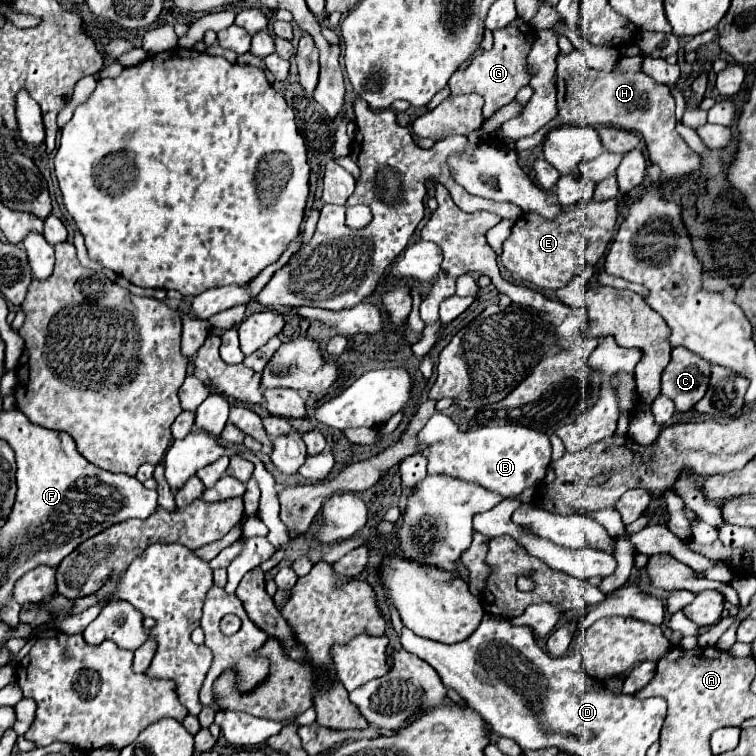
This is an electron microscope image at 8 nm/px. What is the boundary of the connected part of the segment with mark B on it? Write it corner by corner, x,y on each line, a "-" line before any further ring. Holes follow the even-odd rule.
437,412
417,434
419,456
427,458
427,474
445,474
447,464
451,466
451,478
459,478
465,482
477,482
479,486
507,496
519,496
519,492
539,484
551,464
551,442
549,436
527,426
485,426
479,430
463,432
457,424
-
451,448
451,452
443,452

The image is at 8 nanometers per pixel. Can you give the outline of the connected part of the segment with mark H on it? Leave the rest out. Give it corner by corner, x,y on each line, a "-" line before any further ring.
583,52
557,56
557,102
559,114
539,132
515,142
515,150
533,150
545,136
559,126
617,126
643,136
649,160
661,168
663,182
681,182
685,176
701,170
701,158
685,144
675,130
675,100
669,86
653,82
641,72
641,56
621,58
619,70
599,72
587,66

